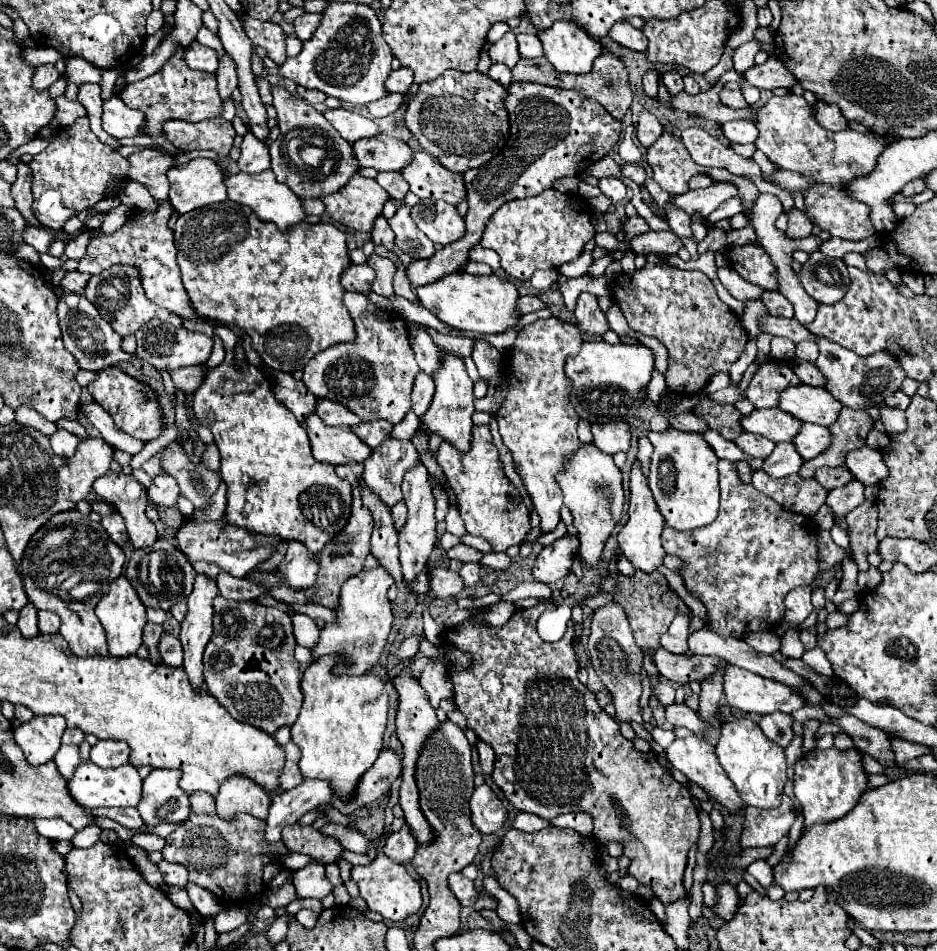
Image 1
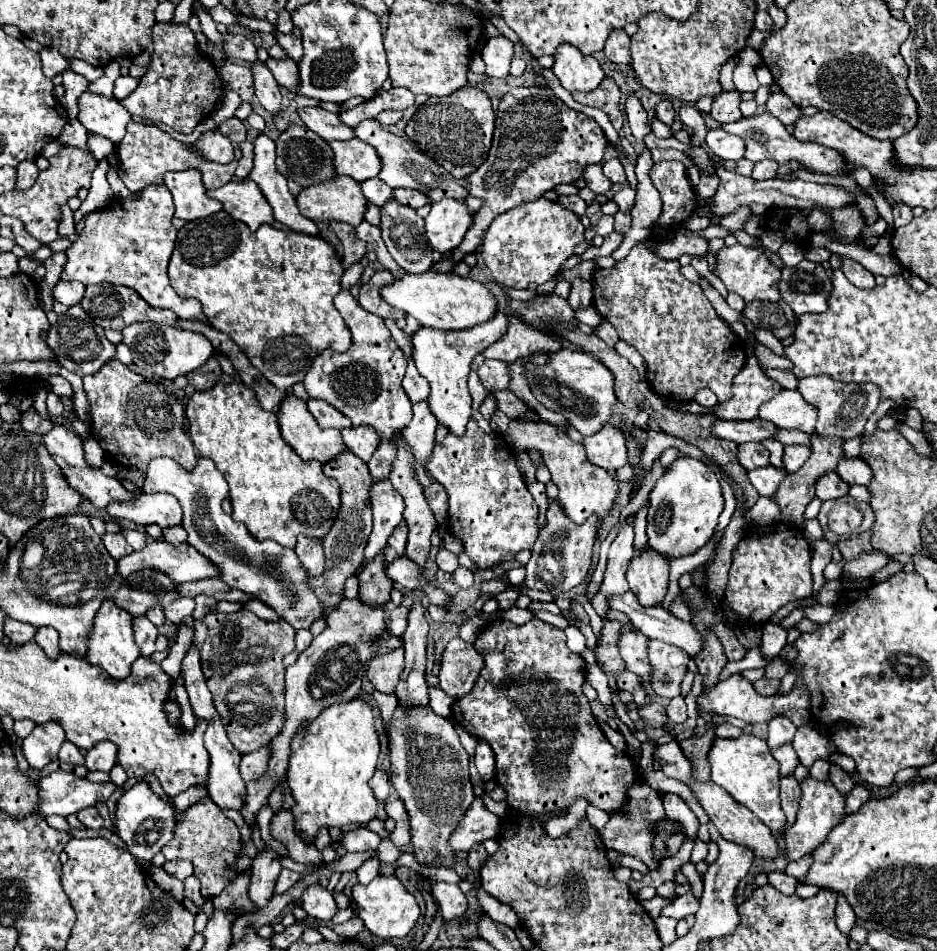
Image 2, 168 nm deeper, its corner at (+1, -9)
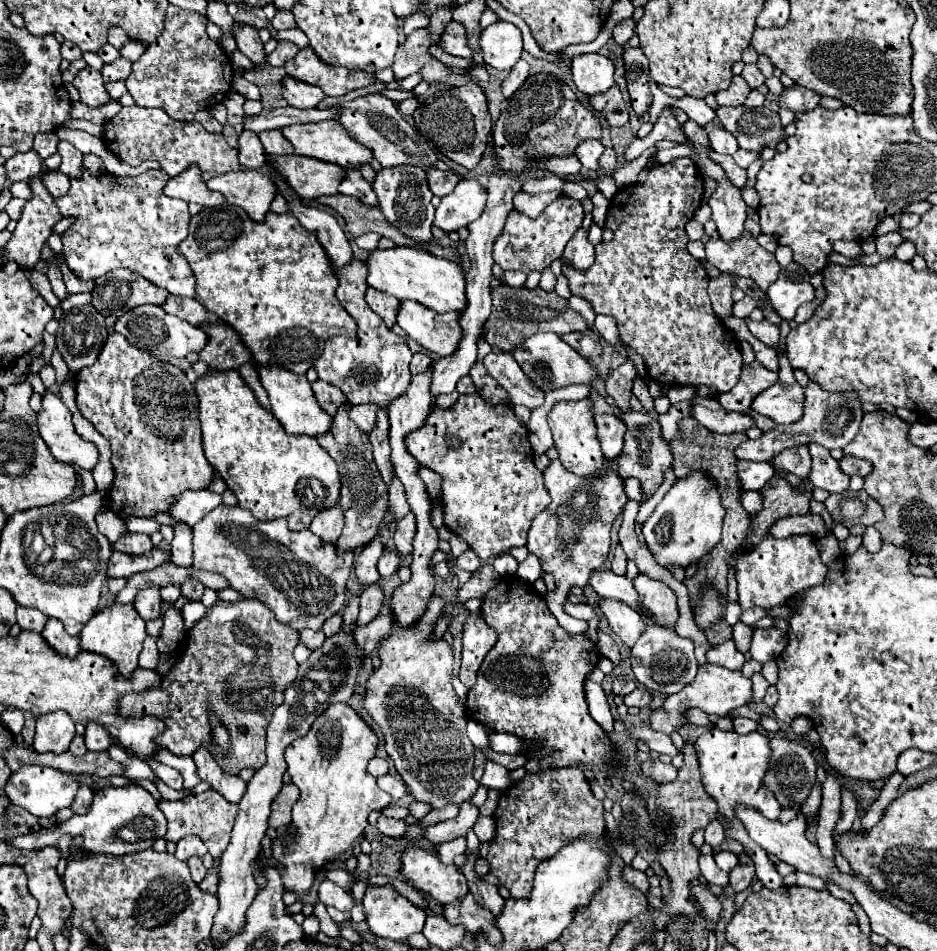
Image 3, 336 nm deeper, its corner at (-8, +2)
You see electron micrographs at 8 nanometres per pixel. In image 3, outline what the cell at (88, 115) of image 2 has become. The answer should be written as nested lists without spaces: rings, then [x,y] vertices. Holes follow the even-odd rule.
[[[84,67],[82,71],[78,71],[78,75],[74,77],[74,87],[80,91],[80,101],[90,105],[90,107],[98,107],[110,101],[106,89],[104,89],[104,81],[100,71],[92,69],[92,67]]]

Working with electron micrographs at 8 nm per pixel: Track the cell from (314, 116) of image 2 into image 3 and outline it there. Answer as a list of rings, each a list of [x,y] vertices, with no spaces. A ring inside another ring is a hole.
[[[284,77],[282,79],[282,97],[290,107],[298,109],[312,109],[316,107],[326,95],[316,89],[314,85],[308,85],[304,81],[296,81],[294,77]]]

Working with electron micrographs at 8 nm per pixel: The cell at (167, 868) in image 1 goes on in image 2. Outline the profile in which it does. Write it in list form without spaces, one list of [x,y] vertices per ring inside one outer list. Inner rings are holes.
[[[173,860],[173,862],[165,862],[163,864],[163,870],[171,876],[171,878],[177,878],[177,880],[185,880],[193,874],[193,864],[191,862],[185,862],[185,860]]]

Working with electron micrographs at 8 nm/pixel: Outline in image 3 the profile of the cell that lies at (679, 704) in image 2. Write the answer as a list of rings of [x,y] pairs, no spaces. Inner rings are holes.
[[[690,709],[690,711],[688,711],[688,719],[690,719],[690,723],[694,723],[694,725],[698,725],[698,727],[712,727],[712,721],[710,721],[708,715],[706,715],[704,711],[700,711],[700,709]]]

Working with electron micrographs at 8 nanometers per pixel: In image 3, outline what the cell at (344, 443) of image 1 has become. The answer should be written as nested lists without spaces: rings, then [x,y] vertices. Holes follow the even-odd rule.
[[[258,365],[258,375],[260,375],[262,387],[268,393],[272,415],[280,421],[280,425],[284,427],[286,433],[316,437],[316,435],[322,435],[330,429],[332,417],[328,413],[324,413],[324,409],[320,409],[306,375],[298,375],[298,373],[280,369],[276,365]]]

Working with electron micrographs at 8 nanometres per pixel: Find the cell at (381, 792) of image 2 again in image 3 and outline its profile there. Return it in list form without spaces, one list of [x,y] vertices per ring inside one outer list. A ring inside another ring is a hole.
[[[374,757],[374,759],[368,763],[368,773],[370,773],[372,777],[386,775],[386,773],[388,773],[388,761],[386,761],[386,759],[380,759],[380,757]]]

